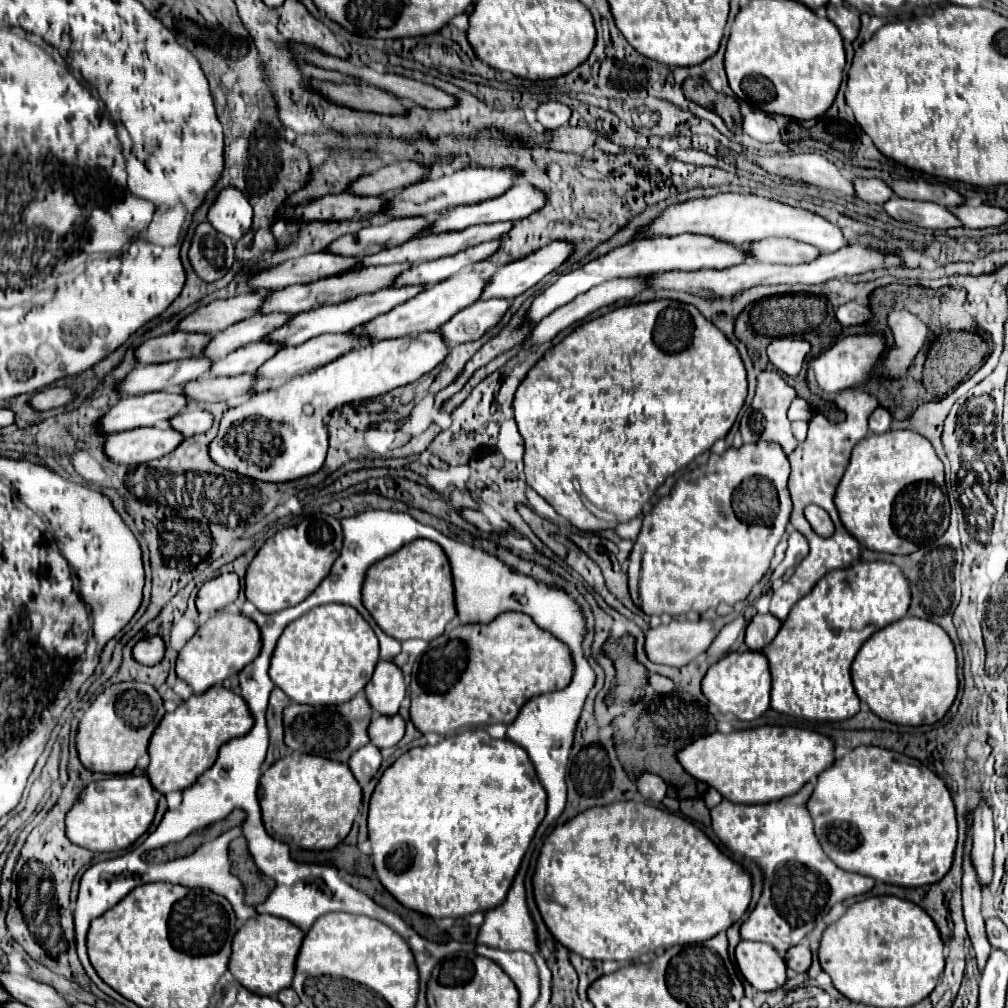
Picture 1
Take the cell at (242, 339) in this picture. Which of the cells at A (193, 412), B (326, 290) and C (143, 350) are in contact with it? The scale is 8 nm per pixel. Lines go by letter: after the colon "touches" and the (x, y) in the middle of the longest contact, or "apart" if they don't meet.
A: apart
B: touches (273, 313)
C: touches (204, 345)

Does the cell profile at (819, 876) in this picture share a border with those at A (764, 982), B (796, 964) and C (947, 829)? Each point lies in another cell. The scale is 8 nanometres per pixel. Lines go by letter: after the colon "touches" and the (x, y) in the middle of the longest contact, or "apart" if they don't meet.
A: touches (767, 944)
B: touches (790, 948)
C: touches (823, 849)

